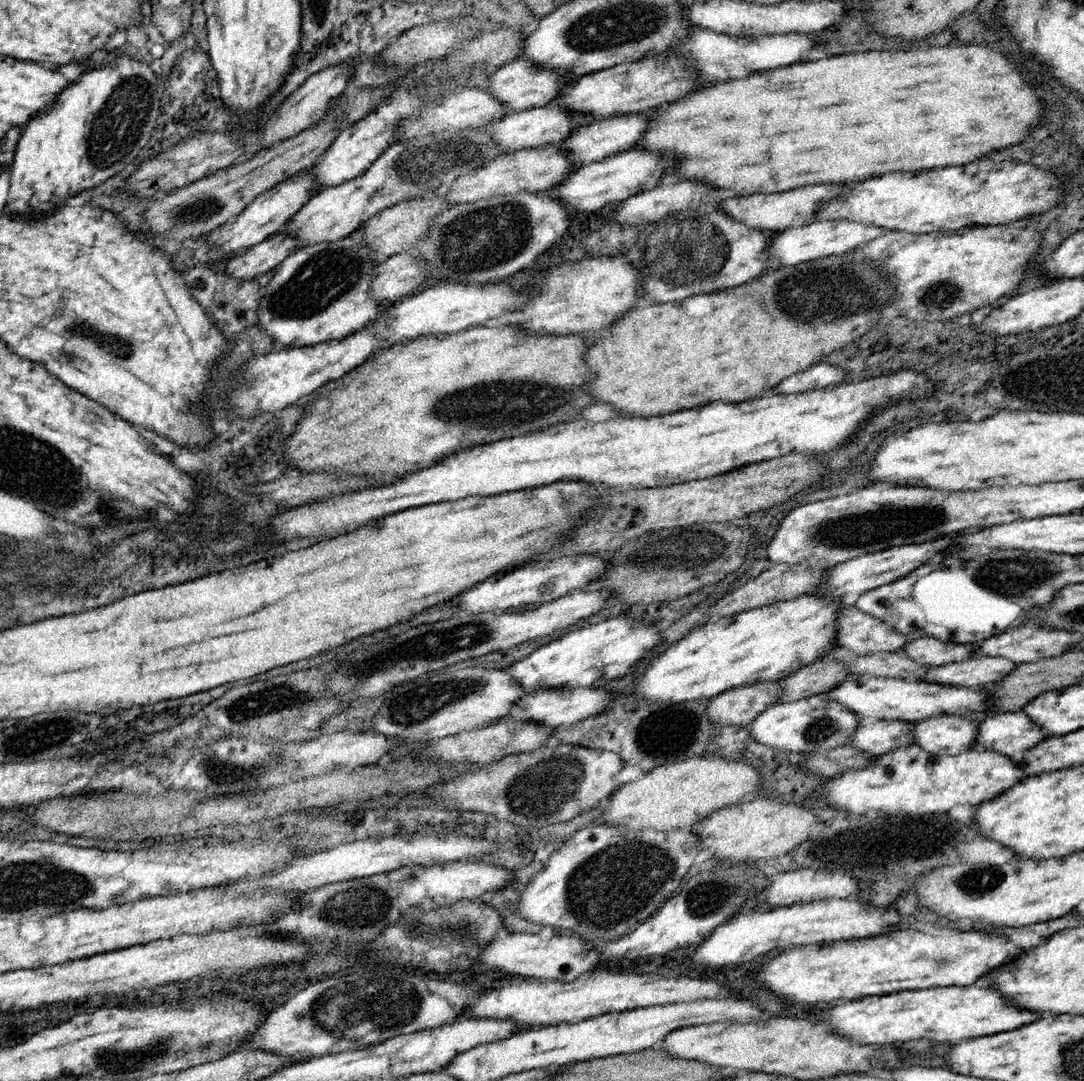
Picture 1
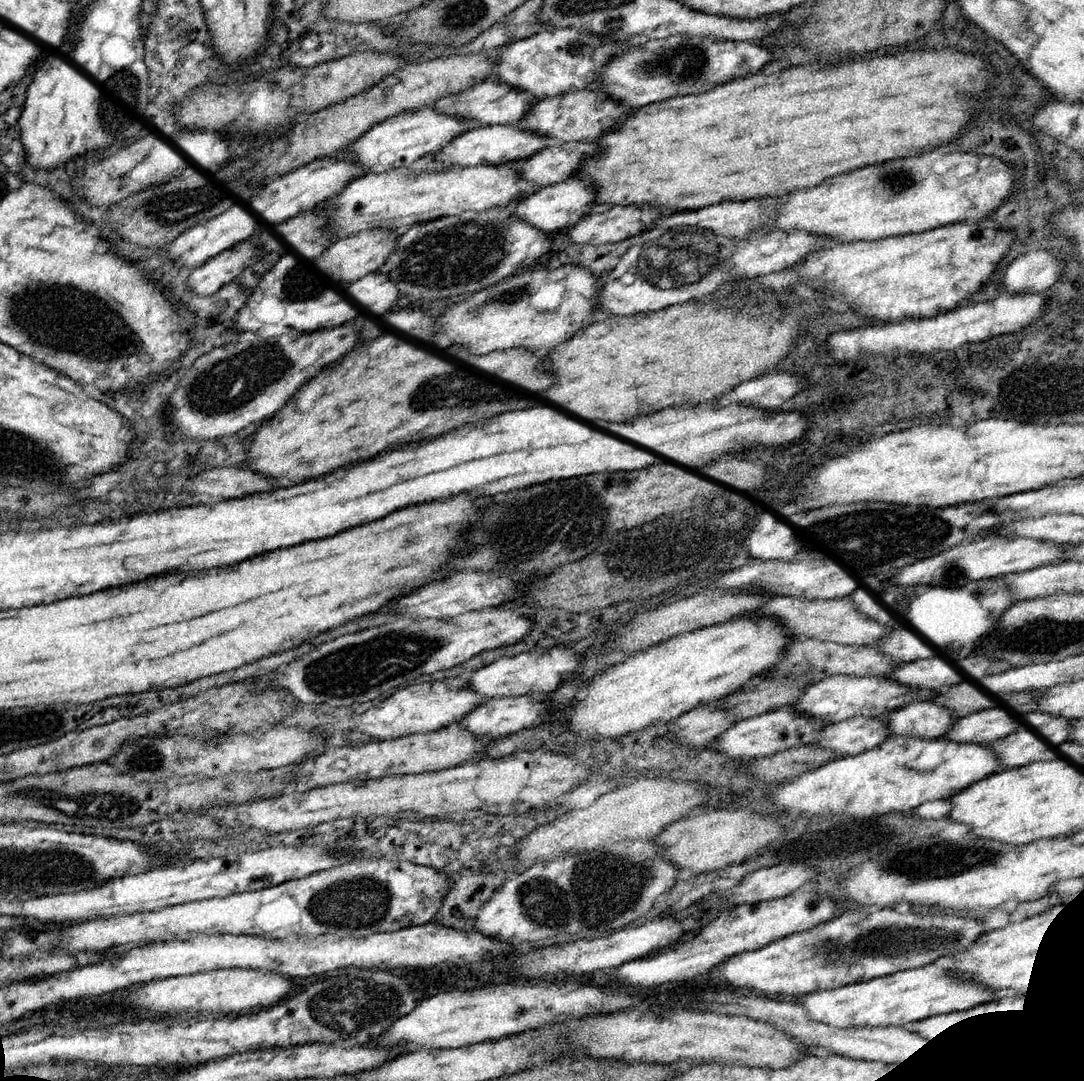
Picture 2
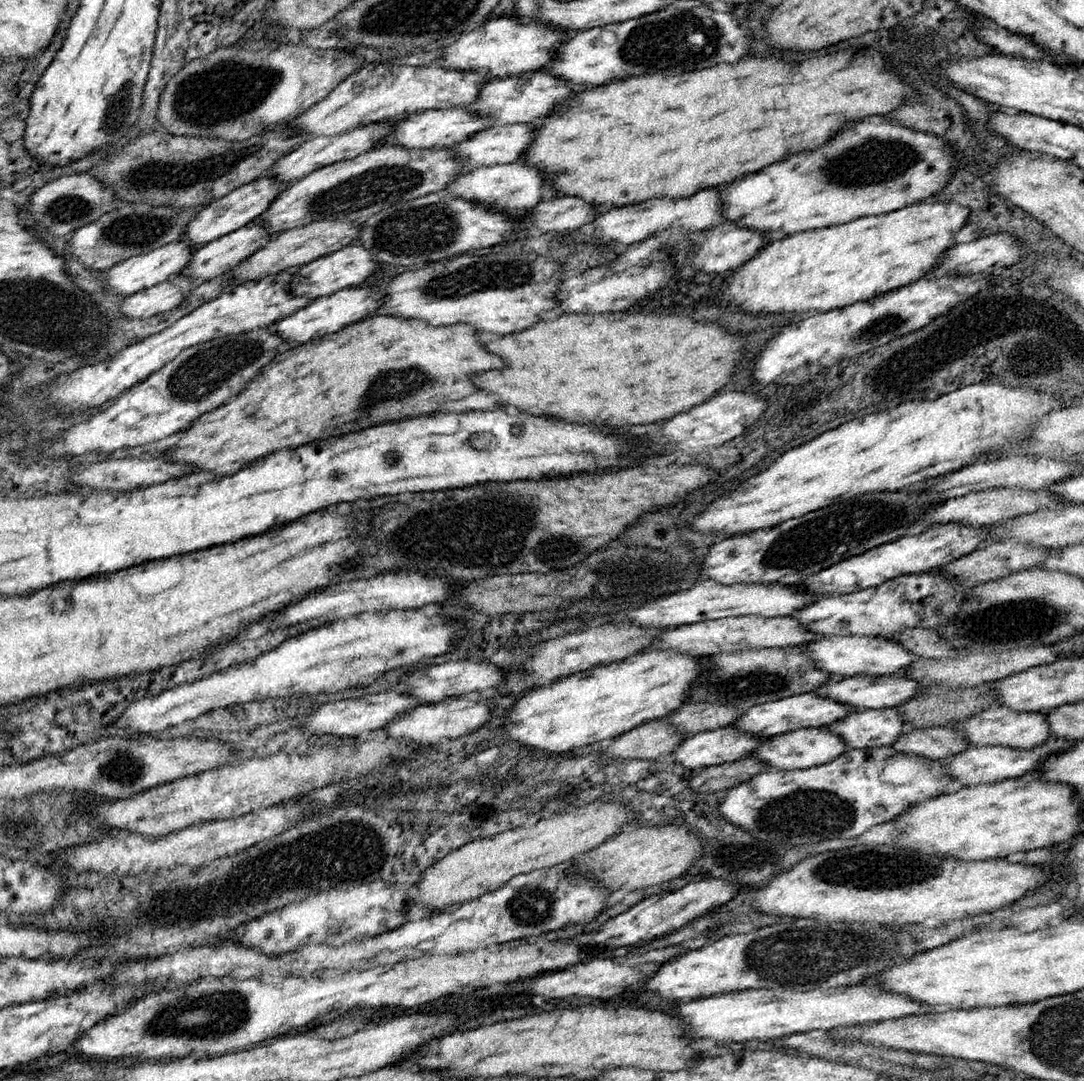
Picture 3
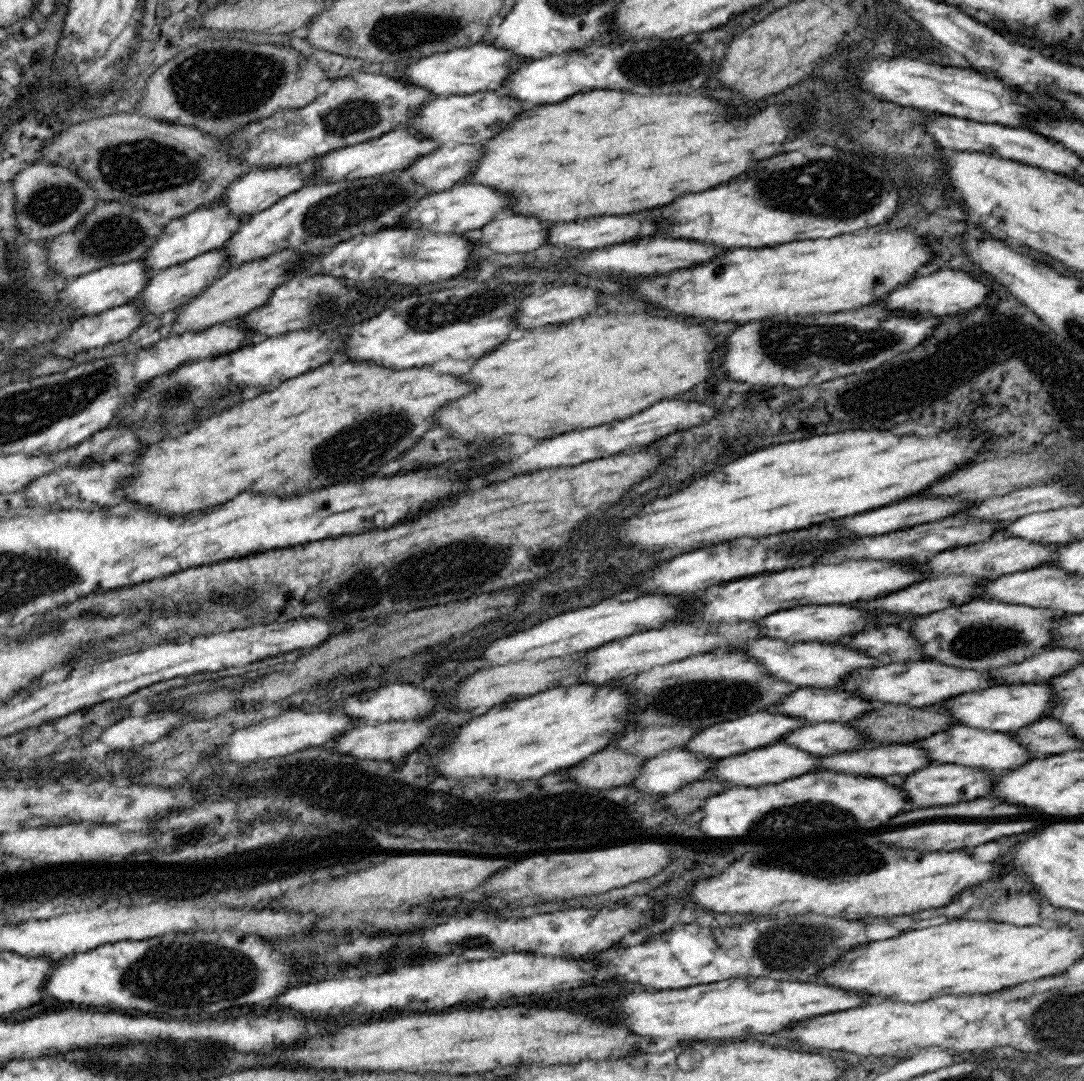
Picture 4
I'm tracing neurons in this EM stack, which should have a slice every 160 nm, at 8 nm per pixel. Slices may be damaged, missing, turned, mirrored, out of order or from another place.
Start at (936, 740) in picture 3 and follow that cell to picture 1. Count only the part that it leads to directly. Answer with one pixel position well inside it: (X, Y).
(1013, 734)

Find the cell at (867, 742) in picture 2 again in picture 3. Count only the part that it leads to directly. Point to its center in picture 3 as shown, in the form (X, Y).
(804, 748)

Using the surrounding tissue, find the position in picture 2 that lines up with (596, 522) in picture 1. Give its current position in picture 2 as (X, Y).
(600, 509)

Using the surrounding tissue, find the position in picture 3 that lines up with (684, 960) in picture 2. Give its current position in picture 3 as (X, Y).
(663, 962)

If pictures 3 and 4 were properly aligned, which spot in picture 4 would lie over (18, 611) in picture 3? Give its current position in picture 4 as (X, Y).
(43, 626)

